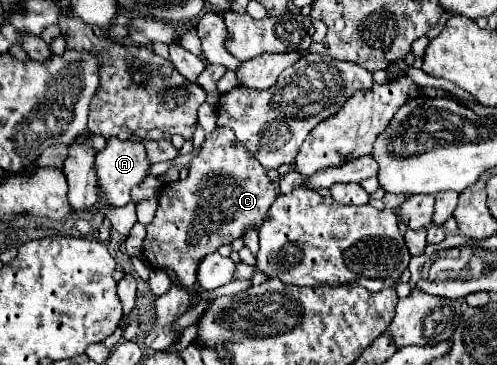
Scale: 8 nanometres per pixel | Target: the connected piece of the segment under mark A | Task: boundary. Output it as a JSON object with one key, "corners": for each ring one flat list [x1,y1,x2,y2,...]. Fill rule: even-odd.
{"corners":[[112,137,108,139,106,149,96,153,96,167,98,167,98,189,106,193,106,201,110,205,124,207,126,203,130,203,130,189,146,179,152,163,148,161,146,147,142,141,120,141,118,137]]}

